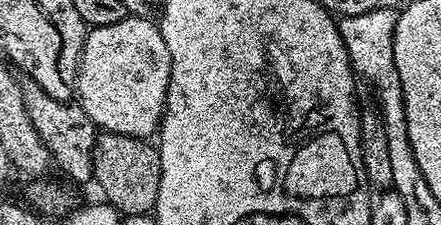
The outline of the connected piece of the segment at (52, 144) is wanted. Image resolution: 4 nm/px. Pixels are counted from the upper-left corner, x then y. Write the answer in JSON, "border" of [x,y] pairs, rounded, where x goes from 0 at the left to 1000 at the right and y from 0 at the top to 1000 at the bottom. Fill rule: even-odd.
{"border":[[[57,351],[48,360],[52,449],[75,560],[88,582],[88,618],[107,653],[118,729],[129,733],[166,804],[211,804],[211,676],[220,649],[224,578],[197,493],[184,484],[181,462],[116,440],[88,369]]]}

